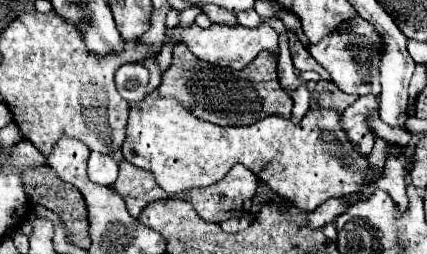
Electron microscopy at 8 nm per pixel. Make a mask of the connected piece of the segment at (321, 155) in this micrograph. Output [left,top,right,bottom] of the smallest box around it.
[121,93,371,211]

